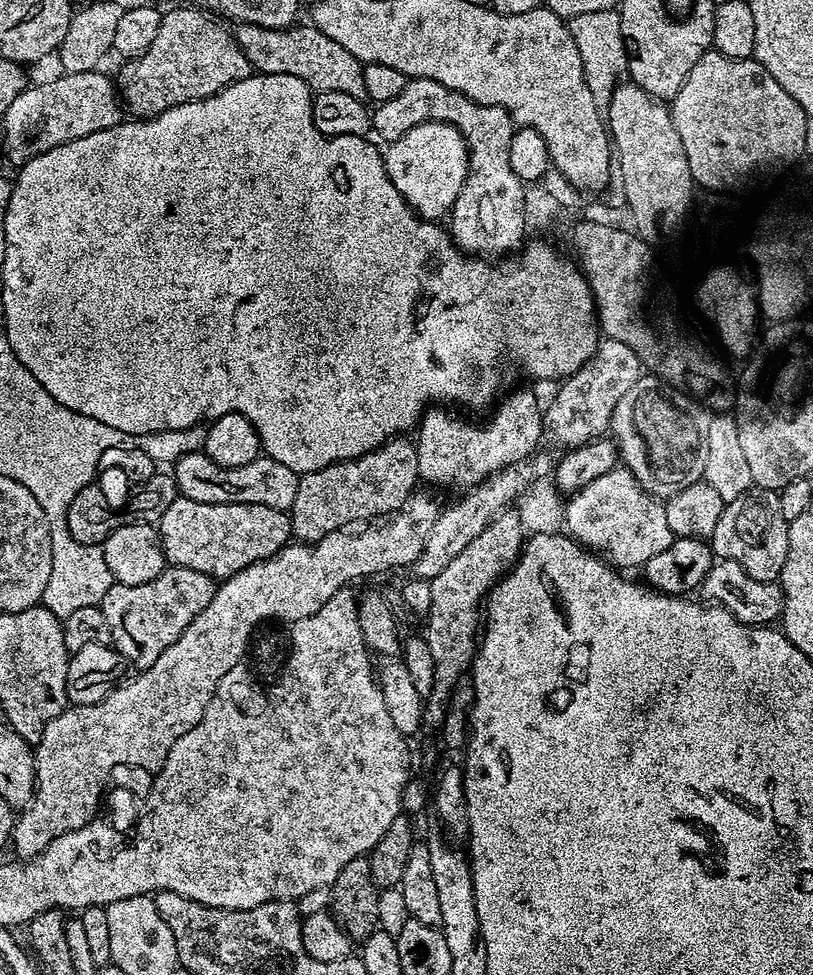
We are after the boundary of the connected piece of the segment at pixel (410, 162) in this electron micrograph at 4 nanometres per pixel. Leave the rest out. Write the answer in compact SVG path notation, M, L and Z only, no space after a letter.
M422 122L414 130L406 130L402 138L391 141L382 155L390 182L394 182L398 194L402 194L417 216L440 222L449 215L458 190L466 182L470 163L469 146L458 129L446 122Z

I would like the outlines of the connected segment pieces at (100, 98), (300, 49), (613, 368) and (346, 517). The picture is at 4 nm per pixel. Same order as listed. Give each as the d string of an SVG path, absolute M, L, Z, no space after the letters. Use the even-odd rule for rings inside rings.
M103 70L94 72L64 72L45 84L33 83L25 88L6 110L4 124L4 152L16 166L24 164L31 156L54 150L74 138L86 138L98 130L121 123L122 97L118 84Z
M237 23L234 28L236 41L242 54L260 74L290 74L302 78L313 93L341 92L364 100L368 95L364 81L364 67L350 50L345 50L325 32L311 26L293 26L282 29L264 29L262 26Z
M601 339L591 358L557 387L560 389L553 394L548 408L546 404L543 409L543 443L552 450L571 450L601 439L609 431L614 406L618 406L622 394L641 378L640 359L624 342Z
M390 438L381 448L358 458L305 472L300 476L298 494L290 513L292 536L305 544L315 544L326 538L326 534L355 525L352 524L355 520L372 522L395 514L412 499L419 480L416 445L408 438Z

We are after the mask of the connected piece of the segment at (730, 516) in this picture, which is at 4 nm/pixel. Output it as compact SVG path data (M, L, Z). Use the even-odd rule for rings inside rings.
M752 494L739 496L725 503L722 518L718 518L718 526L714 526L710 537L712 555L716 560L738 562L745 574L758 582L771 584L779 581L786 562L788 525L775 503L755 500Z

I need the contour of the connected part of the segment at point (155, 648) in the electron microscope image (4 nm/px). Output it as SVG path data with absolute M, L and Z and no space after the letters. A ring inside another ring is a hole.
M168 566L158 578L142 582L142 586L113 583L98 606L102 614L106 614L106 626L110 626L116 651L133 669L143 670L158 662L166 646L178 642L182 630L186 630L206 606L210 606L210 598L214 598L217 587L213 577L198 570Z

